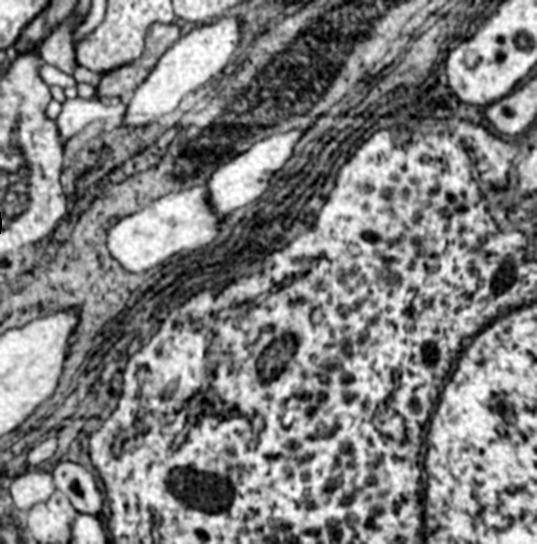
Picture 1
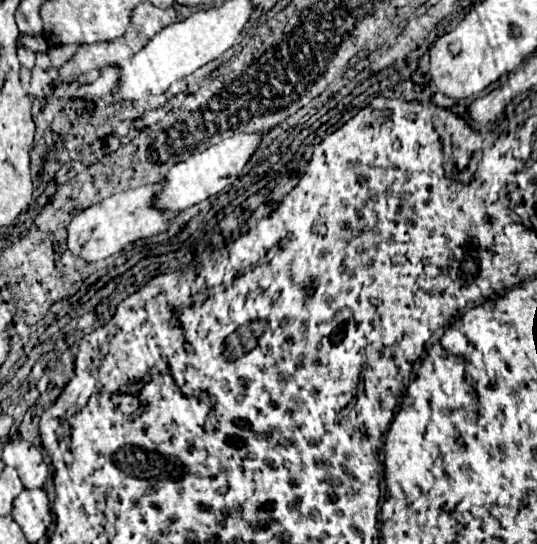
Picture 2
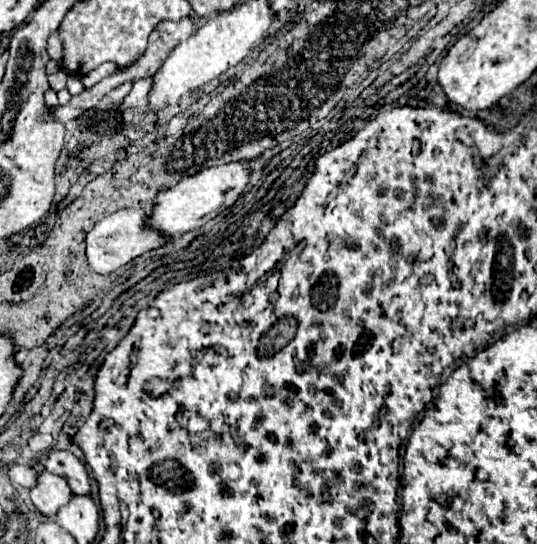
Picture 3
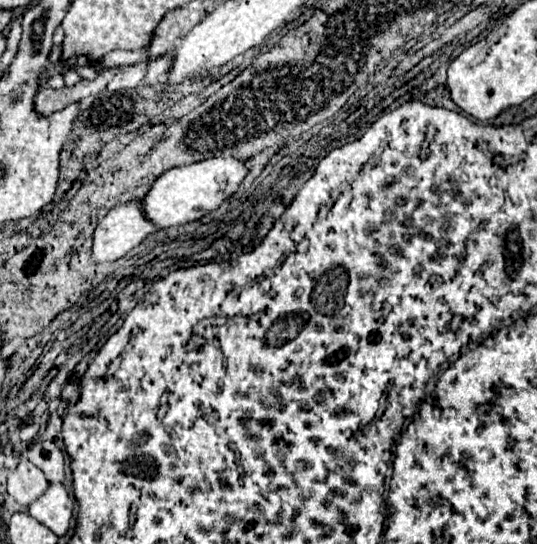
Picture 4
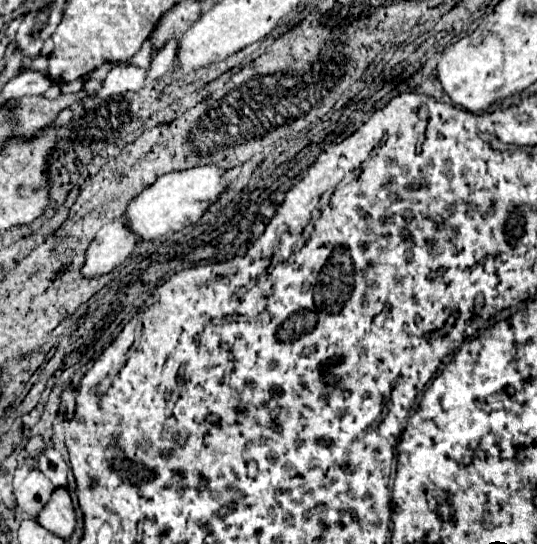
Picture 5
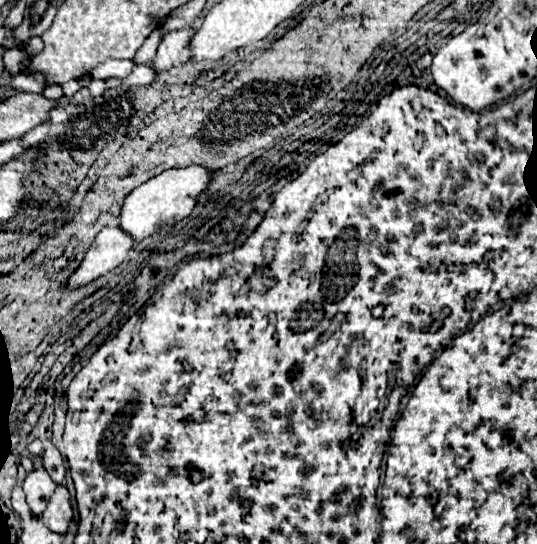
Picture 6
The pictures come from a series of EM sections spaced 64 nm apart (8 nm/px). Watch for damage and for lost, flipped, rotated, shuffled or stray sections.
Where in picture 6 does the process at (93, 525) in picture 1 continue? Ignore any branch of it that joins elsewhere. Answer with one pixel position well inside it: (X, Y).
(58, 516)

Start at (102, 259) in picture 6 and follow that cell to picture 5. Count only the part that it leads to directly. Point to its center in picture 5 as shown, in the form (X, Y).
(114, 244)

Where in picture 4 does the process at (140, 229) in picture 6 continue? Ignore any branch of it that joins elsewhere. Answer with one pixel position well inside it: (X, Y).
(184, 195)

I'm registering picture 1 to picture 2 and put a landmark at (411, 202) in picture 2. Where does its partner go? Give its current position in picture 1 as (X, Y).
(444, 210)

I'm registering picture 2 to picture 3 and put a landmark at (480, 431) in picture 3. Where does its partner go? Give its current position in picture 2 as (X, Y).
(454, 413)

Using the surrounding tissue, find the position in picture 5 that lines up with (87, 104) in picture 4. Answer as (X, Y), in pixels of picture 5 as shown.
(81, 114)

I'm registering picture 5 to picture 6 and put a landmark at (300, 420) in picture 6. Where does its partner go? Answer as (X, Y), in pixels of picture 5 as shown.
(301, 420)

